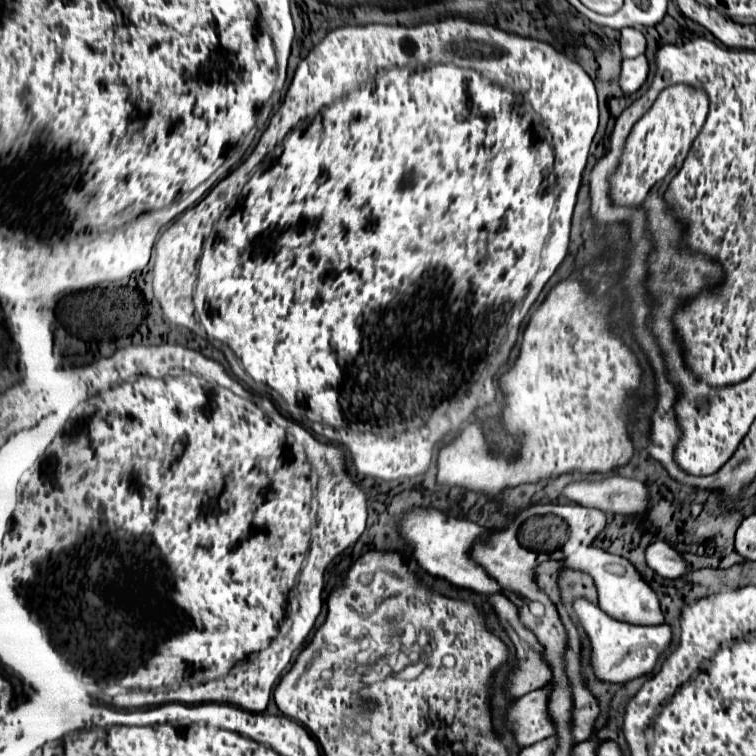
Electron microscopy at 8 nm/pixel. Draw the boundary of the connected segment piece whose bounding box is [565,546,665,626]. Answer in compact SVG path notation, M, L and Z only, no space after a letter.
M587 546L587 548L571 554L565 560L565 568L581 570L595 580L598 606L611 618L615 618L619 622L629 622L629 624L641 624L641 626L657 626L657 624L665 622L663 612L659 608L657 594L651 590L651 586L641 578L641 574L635 570L635 566L627 558L609 554L595 546Z

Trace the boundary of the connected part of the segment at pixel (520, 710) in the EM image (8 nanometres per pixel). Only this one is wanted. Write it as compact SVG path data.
M543 686L521 696L507 712L507 724L515 732L519 746L535 744L555 734L555 724L547 710L551 686Z

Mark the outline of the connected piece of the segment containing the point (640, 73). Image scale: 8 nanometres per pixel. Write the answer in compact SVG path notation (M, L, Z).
M645 56L623 60L623 70L621 70L621 80L619 80L623 92L625 94L637 92L647 80L647 74L649 74L649 62Z

